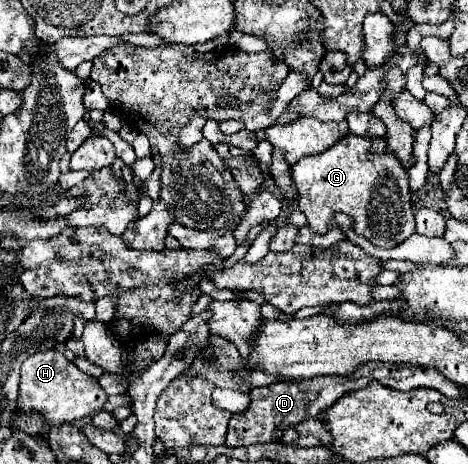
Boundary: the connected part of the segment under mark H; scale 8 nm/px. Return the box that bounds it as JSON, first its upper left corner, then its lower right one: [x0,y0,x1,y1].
[18,349,108,425]

